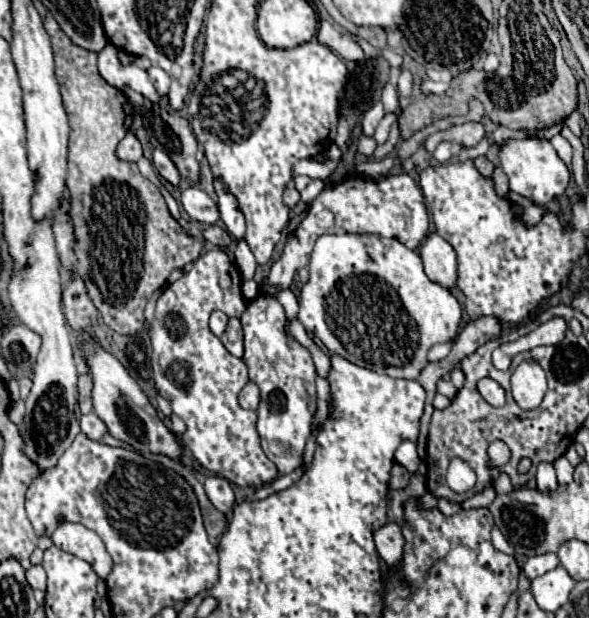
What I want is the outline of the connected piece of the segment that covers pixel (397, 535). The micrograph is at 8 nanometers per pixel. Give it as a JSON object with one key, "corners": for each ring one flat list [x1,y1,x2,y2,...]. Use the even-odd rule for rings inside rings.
{"corners":[[387,522,383,528,379,528,375,532,375,546,381,558,387,562,387,566,397,568,403,560,403,546,405,546,401,524]]}

